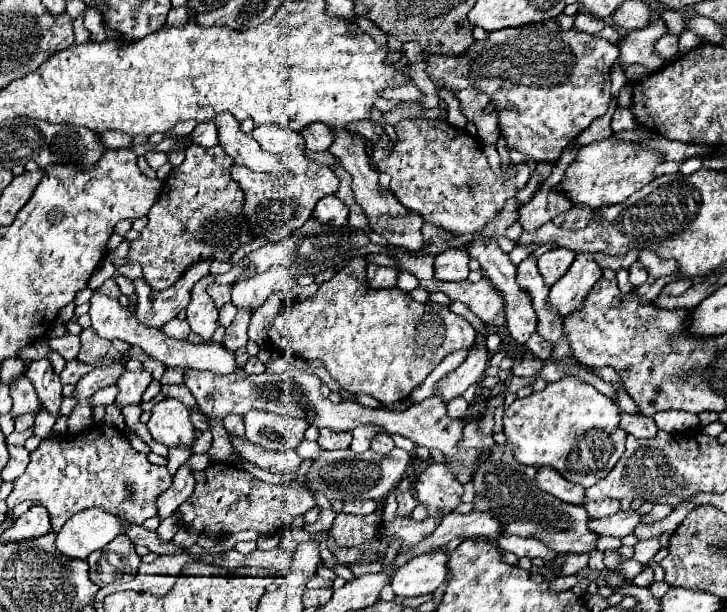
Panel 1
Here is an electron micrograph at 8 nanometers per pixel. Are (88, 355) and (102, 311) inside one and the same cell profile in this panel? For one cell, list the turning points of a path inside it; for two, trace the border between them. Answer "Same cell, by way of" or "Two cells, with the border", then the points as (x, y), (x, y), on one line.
Two cells, with the border (91, 327), (94, 328), (94, 331), (97, 332), (97, 334), (101, 338), (107, 340), (119, 339), (125, 341), (126, 343), (129, 343), (130, 345)

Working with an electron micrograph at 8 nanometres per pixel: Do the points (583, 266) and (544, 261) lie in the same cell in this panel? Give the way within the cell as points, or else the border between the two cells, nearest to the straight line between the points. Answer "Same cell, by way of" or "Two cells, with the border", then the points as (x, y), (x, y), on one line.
Two cells, with the border (550, 287), (553, 287), (553, 284), (556, 284), (569, 271), (571, 264), (573, 264), (573, 262), (575, 261), (576, 253)

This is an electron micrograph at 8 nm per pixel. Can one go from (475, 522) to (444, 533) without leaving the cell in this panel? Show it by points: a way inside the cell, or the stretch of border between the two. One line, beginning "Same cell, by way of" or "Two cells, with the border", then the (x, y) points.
Same cell, by way of (459, 528)

